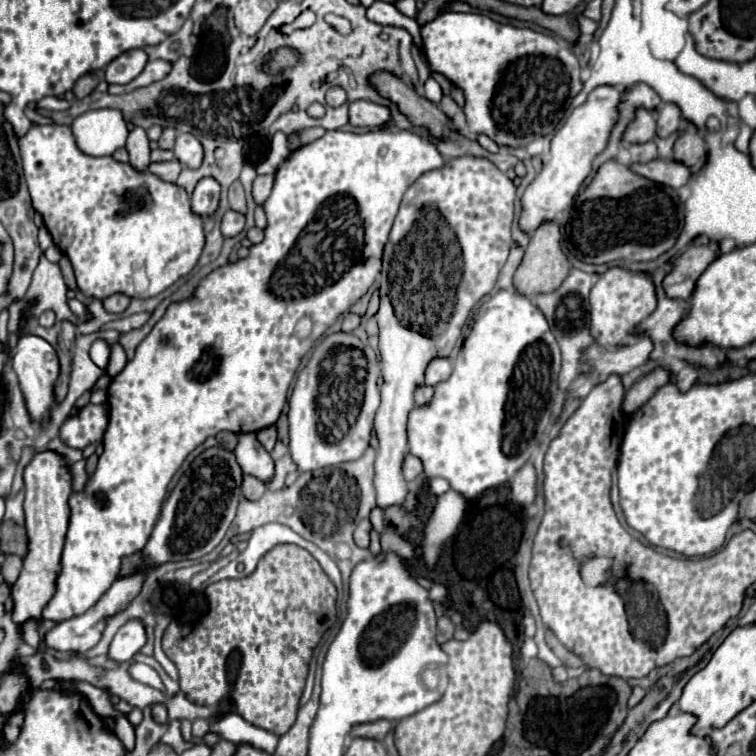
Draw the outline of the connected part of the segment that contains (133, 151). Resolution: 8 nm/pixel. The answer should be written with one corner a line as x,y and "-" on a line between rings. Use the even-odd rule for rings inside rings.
132,129
128,143
126,143
128,155
130,155
130,165
136,171
146,171
150,165
150,147
148,147
148,137
144,129

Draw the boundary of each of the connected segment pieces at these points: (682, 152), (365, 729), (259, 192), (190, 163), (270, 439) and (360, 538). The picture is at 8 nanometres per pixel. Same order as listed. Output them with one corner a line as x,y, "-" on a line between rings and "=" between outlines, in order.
682,133
674,145
674,159
684,161
688,167
692,167
700,157
706,155
706,141
702,135
=
374,721
368,725
356,725
356,729
352,729
352,737
370,737
382,741
390,729
392,729
390,721
=
258,175
256,177
254,189
252,189
256,205
264,205
264,201
268,199
268,195
272,191
272,183
274,183
274,175
=
180,133
176,137
176,147
174,147
174,155
176,159
190,169
198,169
202,165
202,145
200,141
192,135
192,133
=
272,425
272,427
262,429
262,431
258,433
258,441
264,445
266,451
272,451
272,447
274,447
274,443
276,443
276,427
=
364,519
358,523
356,531
354,531
354,541
360,547
368,547
370,545
370,531
372,531
372,523
370,519

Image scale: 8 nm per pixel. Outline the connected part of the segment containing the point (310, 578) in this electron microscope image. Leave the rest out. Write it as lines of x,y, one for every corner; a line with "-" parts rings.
278,545
260,559
254,573
242,579
224,579
212,583
206,587
206,595
210,599
210,613
193,624
181,625
173,621
163,635
163,650
168,657
172,657
180,673
180,691
196,705
230,699
236,713
244,721
274,735
284,735
292,727
292,721
296,721
298,701
304,691
312,651
338,617
338,593
334,583
306,549
296,545

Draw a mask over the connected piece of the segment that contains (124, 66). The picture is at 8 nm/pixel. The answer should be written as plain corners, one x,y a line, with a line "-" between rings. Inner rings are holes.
132,49
122,53
106,67
106,81
108,83
130,83
136,75
142,73
144,65
148,63
148,55
142,49

